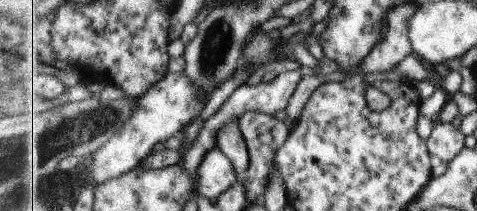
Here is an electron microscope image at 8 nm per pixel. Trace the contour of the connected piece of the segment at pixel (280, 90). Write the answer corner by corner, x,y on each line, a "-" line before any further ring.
286,71
284,73
280,73
272,82
264,83
258,82
257,85
248,85
243,84
234,92
234,94
230,95
230,100
204,124
204,128
200,130
200,134
198,134
198,138
196,138
196,142
194,142
194,146
186,152
182,157
184,160
181,160
182,168
184,170
188,170
190,174
196,175
198,172
198,168
200,168
200,164
204,162
204,158
206,158
206,154
208,154
208,150
212,150
214,146
218,146
218,132
224,128
224,126
228,126
228,124
232,124
234,120
238,120
241,116
250,112
250,110
254,110
256,112
262,112
264,114
268,114
268,116
272,116
275,120
274,114
278,112
278,110
284,110
290,102
292,96
294,96
294,92
296,88
298,88
298,84
300,80
303,78
303,75
300,74
299,71

